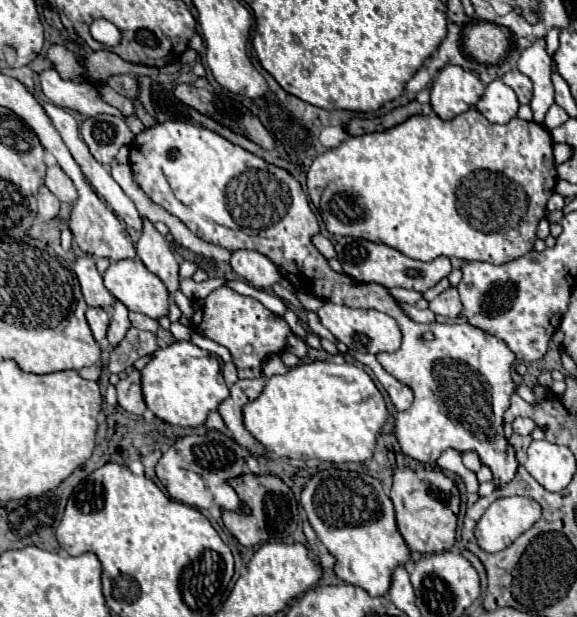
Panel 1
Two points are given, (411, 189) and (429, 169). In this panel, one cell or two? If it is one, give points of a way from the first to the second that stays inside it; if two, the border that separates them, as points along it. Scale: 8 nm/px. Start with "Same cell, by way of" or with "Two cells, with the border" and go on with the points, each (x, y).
Same cell, by way of (421, 177)

